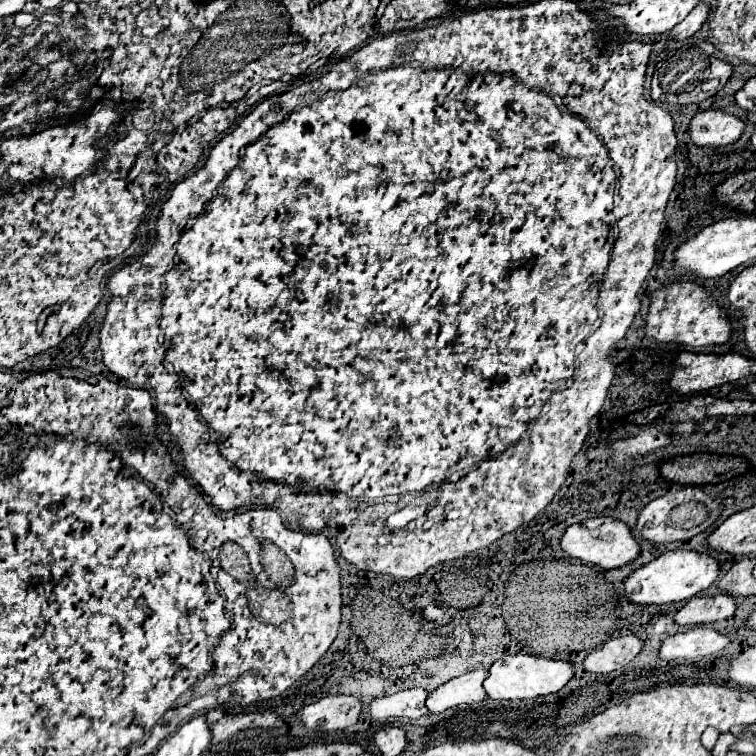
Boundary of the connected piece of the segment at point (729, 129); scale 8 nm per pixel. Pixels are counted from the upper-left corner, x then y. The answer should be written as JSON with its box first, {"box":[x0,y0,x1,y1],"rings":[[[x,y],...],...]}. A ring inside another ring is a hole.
{"box":[690,111,746,147],"rings":[[[702,111],[692,119],[690,137],[696,145],[712,145],[722,147],[728,143],[736,143],[744,133],[746,123],[730,113],[722,111]]]}

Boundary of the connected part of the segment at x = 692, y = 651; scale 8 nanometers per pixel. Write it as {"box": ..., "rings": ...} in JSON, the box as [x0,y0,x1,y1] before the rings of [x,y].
{"box":[660,627,730,659],"rings":[[[694,627],[686,633],[668,637],[660,647],[662,659],[696,659],[718,653],[730,645],[730,639],[712,627]]]}

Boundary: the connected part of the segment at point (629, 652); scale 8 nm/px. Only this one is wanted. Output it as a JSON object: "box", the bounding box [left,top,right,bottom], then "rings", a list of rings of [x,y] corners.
{"box":[584,635,642,673],"rings":[[[636,635],[612,639],[586,657],[584,669],[592,673],[610,673],[620,667],[626,667],[642,651],[642,645],[642,639],[638,639]]]}

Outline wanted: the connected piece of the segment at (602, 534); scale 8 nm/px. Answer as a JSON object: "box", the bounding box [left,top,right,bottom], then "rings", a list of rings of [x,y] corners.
{"box":[562,517,642,569],"rings":[[[596,517],[568,527],[562,537],[562,549],[574,559],[600,565],[602,569],[618,569],[626,563],[632,563],[634,559],[640,557],[640,551],[642,551],[638,541],[632,537],[630,527],[612,517]]]}

